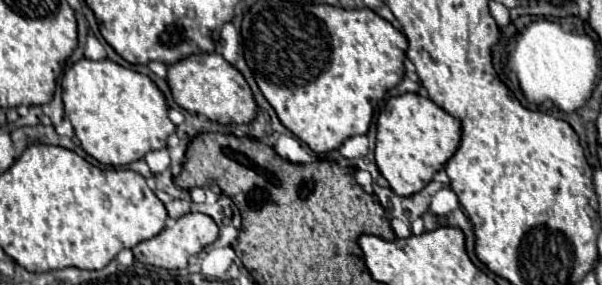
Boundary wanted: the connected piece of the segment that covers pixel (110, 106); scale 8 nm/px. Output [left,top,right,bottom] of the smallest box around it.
[61,57,175,167]

